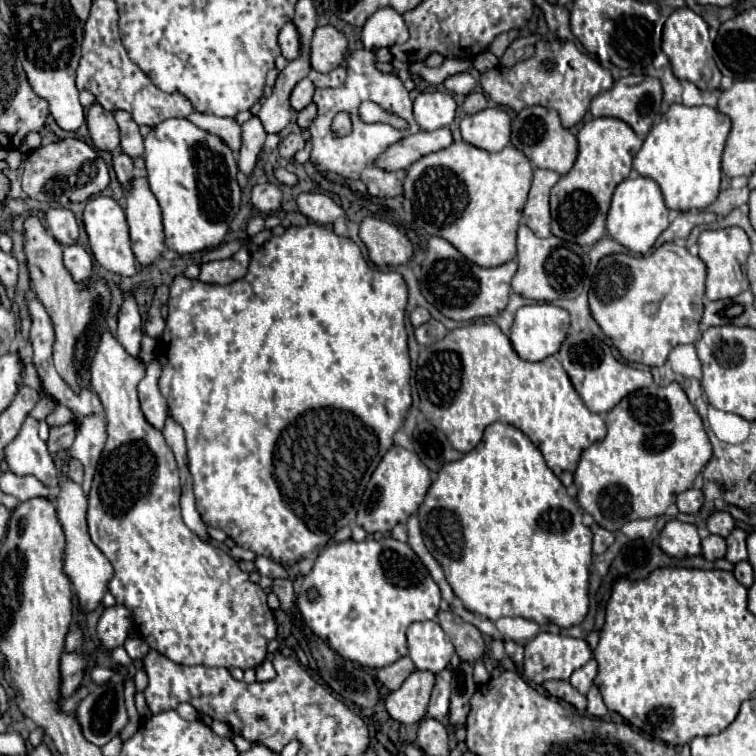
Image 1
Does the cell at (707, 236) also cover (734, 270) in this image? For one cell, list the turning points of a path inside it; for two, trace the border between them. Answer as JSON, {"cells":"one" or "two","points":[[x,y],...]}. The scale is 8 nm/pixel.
{"cells":"one","points":[[723,243],[731,260],[736,267]]}

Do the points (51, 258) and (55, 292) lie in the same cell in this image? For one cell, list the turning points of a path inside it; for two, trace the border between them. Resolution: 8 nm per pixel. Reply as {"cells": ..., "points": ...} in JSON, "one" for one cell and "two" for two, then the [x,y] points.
{"cells":"one","points":[[52,291]]}

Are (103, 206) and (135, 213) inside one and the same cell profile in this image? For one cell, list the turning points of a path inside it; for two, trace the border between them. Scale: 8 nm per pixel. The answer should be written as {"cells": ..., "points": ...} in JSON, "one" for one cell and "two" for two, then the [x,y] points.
{"cells":"two","points":[[124,210],[126,216],[126,223],[129,227],[131,248],[134,252],[134,255],[136,256],[138,265]]}

